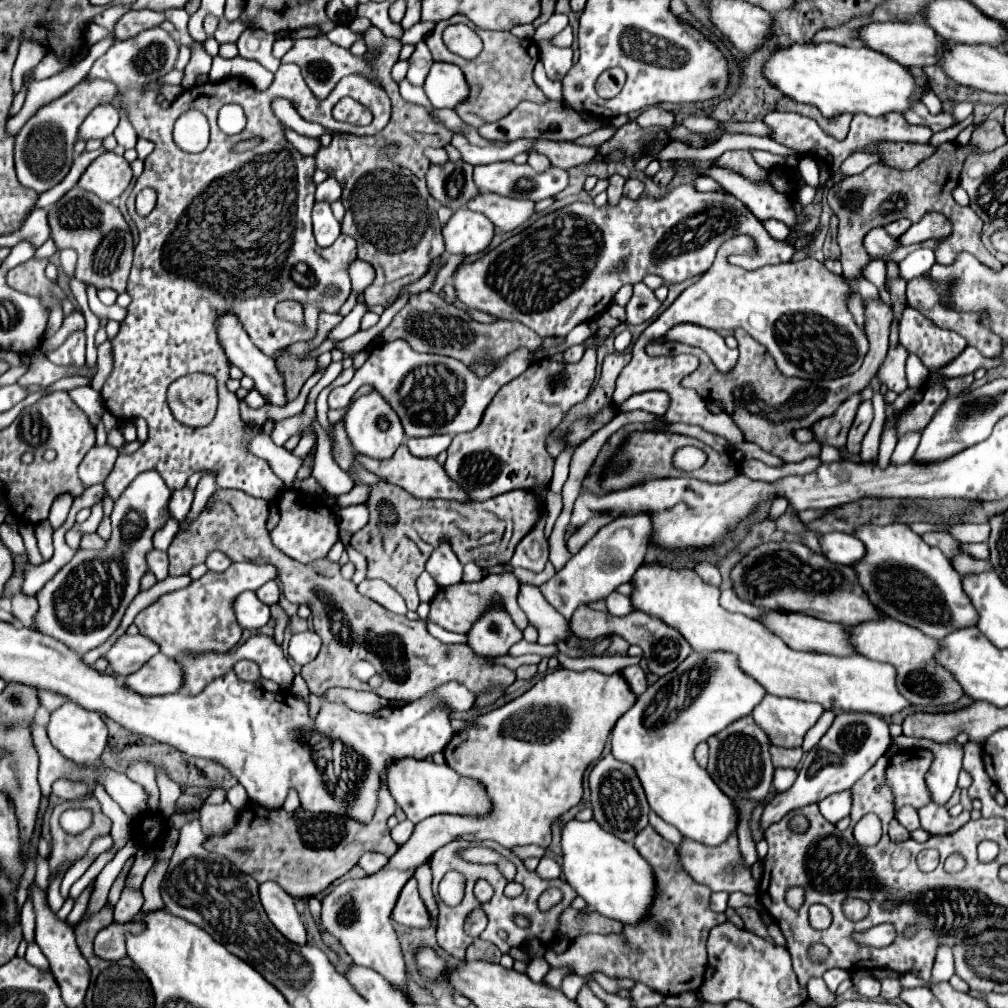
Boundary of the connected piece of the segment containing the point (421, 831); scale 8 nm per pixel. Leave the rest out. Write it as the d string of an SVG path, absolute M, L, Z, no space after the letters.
M558 668L516 700L482 714L476 720L478 726L458 732L444 748L444 754L446 764L460 776L472 776L488 788L494 800L492 816L472 820L466 816L438 814L416 824L410 840L398 848L380 872L364 878L348 878L322 898L320 924L324 930L344 946L354 964L376 970L390 984L406 992L404 958L392 928L392 910L406 880L438 848L456 838L476 842L494 840L504 848L526 844L548 848L552 822L580 804L586 768L600 758L616 720L634 702L636 694L618 672L602 674L598 670L574 672Z

